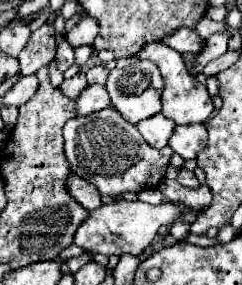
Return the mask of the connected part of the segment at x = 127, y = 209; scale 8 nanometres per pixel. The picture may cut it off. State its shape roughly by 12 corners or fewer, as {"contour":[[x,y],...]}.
{"contour":[[115,201],[95,209],[75,245],[101,255],[135,255],[161,225],[193,223],[175,203]]}

